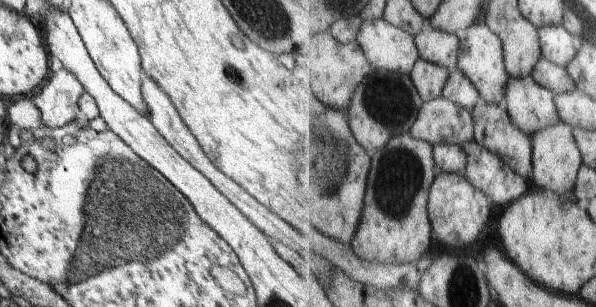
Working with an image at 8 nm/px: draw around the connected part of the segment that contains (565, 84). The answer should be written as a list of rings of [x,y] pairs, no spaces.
[[[545,56],[537,65],[533,75],[542,85],[553,89],[558,95],[575,92],[580,88],[568,67],[557,64]]]

